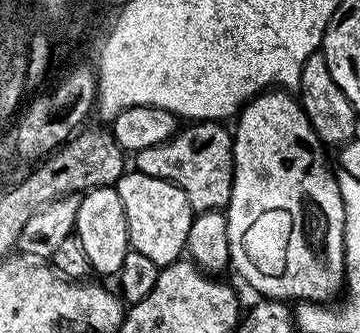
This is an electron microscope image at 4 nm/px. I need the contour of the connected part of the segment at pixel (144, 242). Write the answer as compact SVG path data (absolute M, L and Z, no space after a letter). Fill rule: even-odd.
M126 171L116 180L118 199L122 199L122 211L126 211L126 227L128 228L128 244L131 252L146 255L158 266L172 265L185 256L190 235L190 223L194 210L190 207L190 199L186 199L186 191L179 189L166 179L158 179L154 175Z

